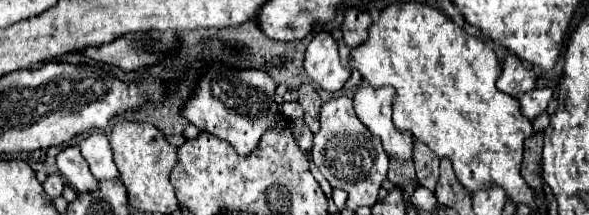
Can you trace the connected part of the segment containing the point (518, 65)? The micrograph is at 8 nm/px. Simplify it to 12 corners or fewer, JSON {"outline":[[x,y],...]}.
{"outline":[[509,53],[497,89],[517,97],[535,87],[535,73]]}

